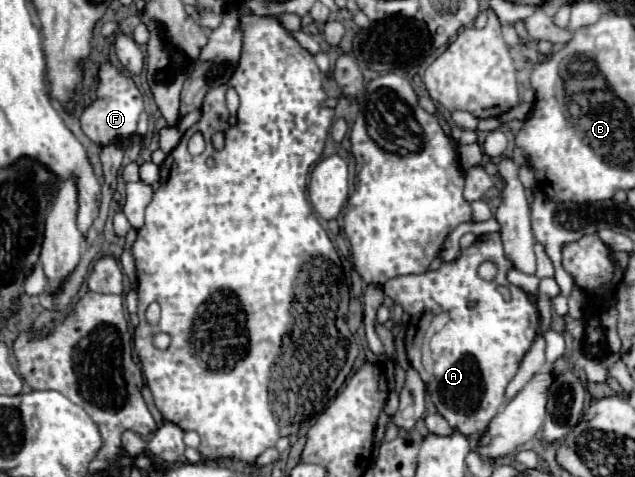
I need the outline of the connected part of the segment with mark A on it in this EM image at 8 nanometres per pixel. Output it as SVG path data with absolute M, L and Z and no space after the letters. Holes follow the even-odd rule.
M492 234L480 236L470 248L462 250L458 260L444 262L438 270L396 276L384 284L384 294L410 314L406 330L410 366L416 368L426 382L436 410L464 436L484 430L496 416L498 408L504 404L504 388L518 372L540 328L536 304L524 290L506 280L506 272L512 268L514 264L504 254L500 234ZM482 262L496 264L498 274L494 280L480 278L478 266ZM498 286L510 290L510 302L502 300L496 292ZM440 312L448 312L450 320L442 330L428 336L430 322Z

